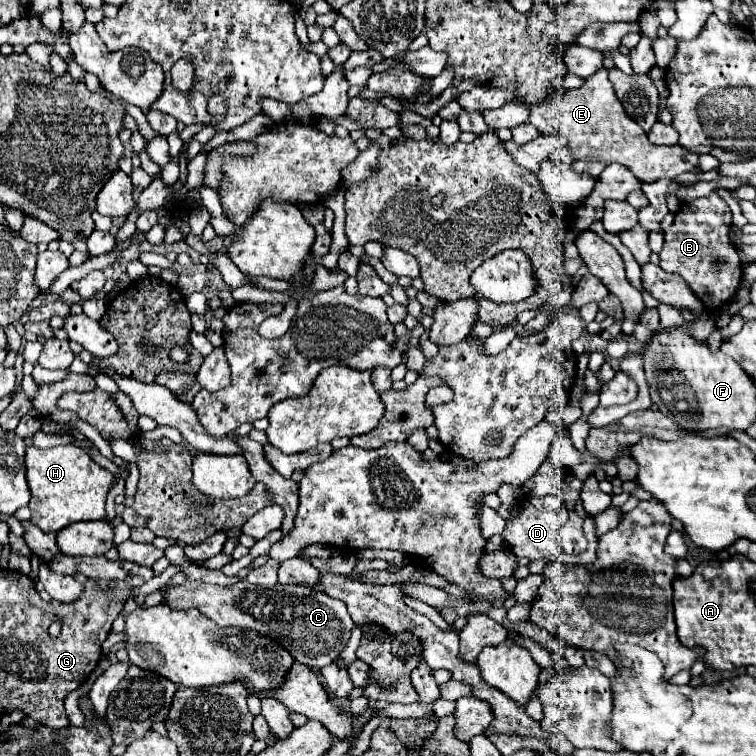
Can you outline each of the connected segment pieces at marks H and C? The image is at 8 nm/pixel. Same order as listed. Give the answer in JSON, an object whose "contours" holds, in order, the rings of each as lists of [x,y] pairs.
{"contours":[[[[36,446],[26,448],[26,478],[32,492],[30,498],[30,522],[44,532],[60,532],[64,526],[82,520],[104,520],[104,502],[114,476],[96,464],[80,446],[56,446],[40,450]]],[[[240,580],[232,586],[184,582],[164,592],[164,604],[182,610],[196,608],[222,628],[238,626],[270,636],[274,642],[284,646],[284,650],[288,650],[296,662],[302,662],[312,670],[320,670],[324,664],[328,666],[336,662],[348,644],[352,628],[356,626],[342,600],[308,590],[304,586],[274,584],[272,588],[264,588],[246,580]]]]}

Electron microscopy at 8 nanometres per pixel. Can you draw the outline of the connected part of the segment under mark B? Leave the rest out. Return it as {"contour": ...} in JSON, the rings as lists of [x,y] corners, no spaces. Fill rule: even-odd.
{"contour":[[[700,200],[696,210],[686,204],[674,218],[672,226],[664,232],[664,248],[660,252],[660,268],[666,272],[678,272],[694,294],[704,302],[708,312],[720,310],[736,294],[742,282],[742,264],[738,262],[738,252],[728,238],[728,226],[732,224],[732,212],[726,200]],[[712,260],[722,260],[724,268],[714,272],[710,268]],[[714,296],[714,300],[710,300]]]}

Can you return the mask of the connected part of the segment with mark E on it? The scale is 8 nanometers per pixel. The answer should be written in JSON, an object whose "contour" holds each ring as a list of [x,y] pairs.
{"contour":[[[602,66],[598,68],[592,76],[588,76],[584,80],[584,84],[580,88],[572,88],[572,90],[566,90],[566,100],[564,96],[560,100],[556,98],[548,98],[540,104],[536,104],[536,110],[534,110],[534,128],[538,128],[542,134],[560,134],[568,140],[568,150],[574,154],[576,158],[576,152],[582,148],[582,156],[578,158],[586,158],[586,156],[600,156],[604,162],[618,162],[618,164],[624,164],[628,166],[628,170],[632,170],[632,174],[636,174],[636,178],[640,178],[642,182],[654,182],[662,176],[668,176],[668,178],[674,178],[682,172],[688,172],[692,170],[696,164],[698,164],[698,158],[700,154],[680,146],[680,144],[674,144],[674,146],[654,146],[648,142],[646,138],[646,132],[624,112],[620,100],[616,98],[614,94],[614,88],[608,80],[608,70]]]}

